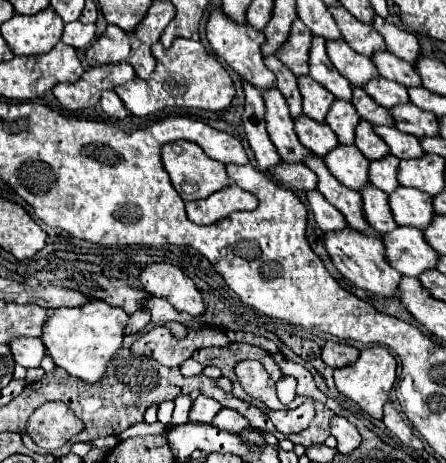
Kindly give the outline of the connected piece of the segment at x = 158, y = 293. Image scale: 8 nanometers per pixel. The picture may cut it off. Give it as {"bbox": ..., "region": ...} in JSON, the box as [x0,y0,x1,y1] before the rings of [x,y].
{"bbox":[138,263,204,317],"region":[[[152,263],[140,273],[138,279],[148,295],[170,301],[178,311],[196,317],[204,309],[202,295],[196,291],[194,281],[172,263]]]}

